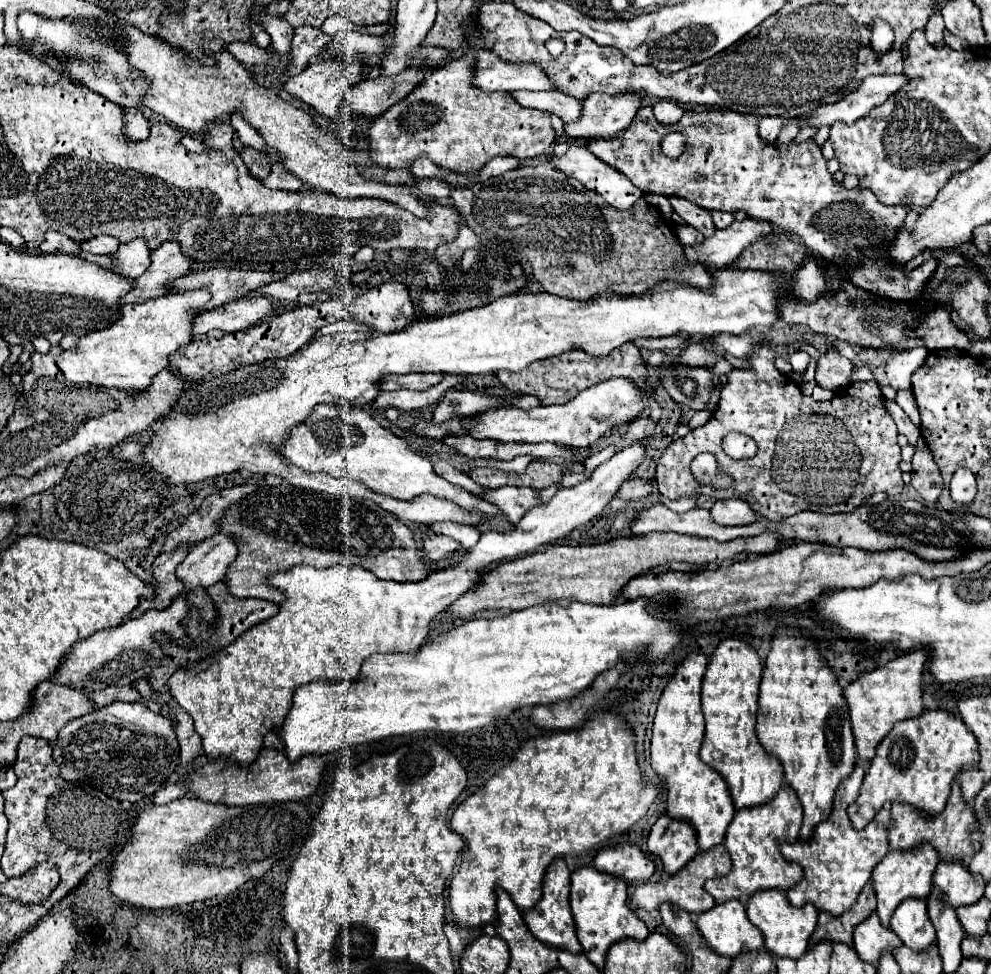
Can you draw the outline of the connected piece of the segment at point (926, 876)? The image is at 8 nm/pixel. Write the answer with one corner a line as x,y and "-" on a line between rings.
924,844
920,850
912,850
908,854
888,852
882,858
882,862
874,868
874,874
872,874
872,880
870,880
870,884
874,886
874,892
876,892
876,900
878,900
876,914
882,922
882,926
890,926
890,918
892,918
892,914
898,908
900,902
904,902
908,898
924,900
930,894
932,874
936,870
936,864
938,864
938,854
928,844

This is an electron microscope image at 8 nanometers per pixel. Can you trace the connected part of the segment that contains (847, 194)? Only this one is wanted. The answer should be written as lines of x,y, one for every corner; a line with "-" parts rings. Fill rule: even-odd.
644,106
638,110
634,122
614,138
596,138
588,140
588,150
594,152
600,160
608,162
622,174
630,178
634,186
638,186
642,192
650,194
662,194
666,198
686,198
688,202
694,202
696,206
702,206
704,210
720,210
720,212
746,212
752,218
762,218
766,222
772,222
780,226
782,230
796,234
806,248
810,248
814,254
820,254
828,262
844,268
846,258
850,252
858,252
858,266
848,270
848,278
854,286
860,286
864,290
876,292
890,300
914,300
920,296
926,280
936,270
938,262
928,260
922,266
906,272
902,266
888,260
888,252
892,248
892,240
902,228
906,220
906,206
886,206
870,194
866,188
844,188
840,182
834,180
834,176
826,168
826,160
822,156
822,150
814,142
814,138
806,142
788,142
788,144
770,144
764,142
758,134
758,116
754,114
740,114
740,112
722,112
716,108
710,110
686,110
680,122
664,128
654,118
654,112
650,106
-
668,132
684,132
686,134
686,152
672,160
666,158
660,152
660,140

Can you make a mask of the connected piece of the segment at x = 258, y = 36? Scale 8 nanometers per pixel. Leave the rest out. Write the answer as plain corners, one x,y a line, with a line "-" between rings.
252,22
252,32
254,32
254,44
256,46
270,46
270,36
266,34
266,30
260,24

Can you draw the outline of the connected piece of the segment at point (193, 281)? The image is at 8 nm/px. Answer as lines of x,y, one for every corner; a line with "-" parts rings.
210,268
210,270
198,270
190,272
182,278
178,278
172,286
174,292
182,290
194,290
194,288
206,288
212,294
212,300
208,302
208,310
218,308
226,302
246,298
254,290
276,282
278,278
284,278
280,272
258,272
258,270
238,270
238,268

